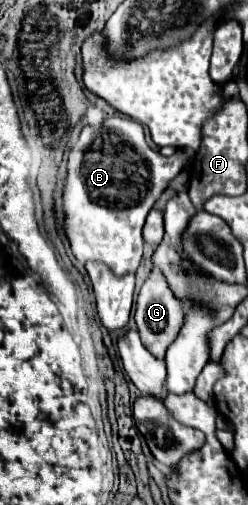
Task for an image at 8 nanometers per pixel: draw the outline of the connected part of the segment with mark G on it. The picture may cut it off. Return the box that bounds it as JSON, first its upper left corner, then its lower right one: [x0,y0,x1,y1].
[136,268,184,358]

